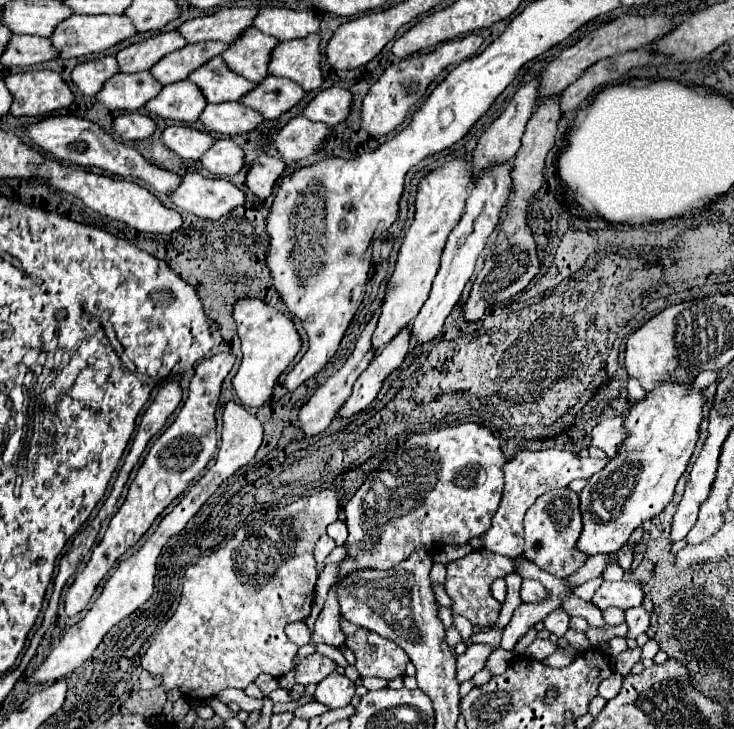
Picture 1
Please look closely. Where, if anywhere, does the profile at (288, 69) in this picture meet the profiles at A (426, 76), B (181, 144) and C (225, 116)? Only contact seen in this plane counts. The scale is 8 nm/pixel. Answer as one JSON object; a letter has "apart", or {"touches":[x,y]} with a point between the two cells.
{"A":"apart","B":"apart","C":"apart"}

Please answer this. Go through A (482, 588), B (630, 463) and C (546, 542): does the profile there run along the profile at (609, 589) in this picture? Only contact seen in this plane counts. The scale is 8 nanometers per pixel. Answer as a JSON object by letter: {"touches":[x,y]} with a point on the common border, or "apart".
{"A":"apart","B":"apart","C":"apart"}

